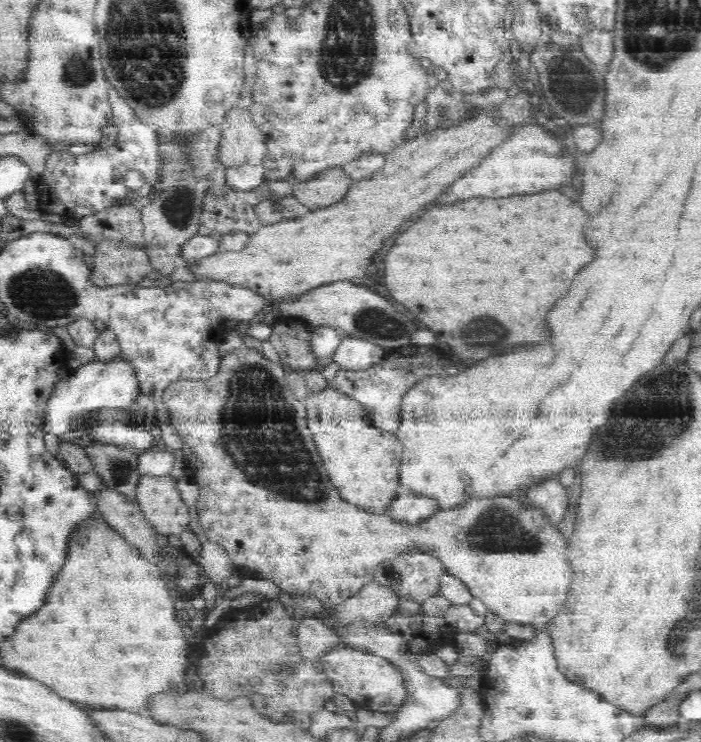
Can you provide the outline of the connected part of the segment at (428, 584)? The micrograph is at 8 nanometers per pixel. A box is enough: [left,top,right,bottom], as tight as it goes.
[373,548,444,604]

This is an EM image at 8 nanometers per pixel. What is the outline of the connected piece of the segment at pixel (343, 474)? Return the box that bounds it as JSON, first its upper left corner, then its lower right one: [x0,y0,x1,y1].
[303,390,402,514]

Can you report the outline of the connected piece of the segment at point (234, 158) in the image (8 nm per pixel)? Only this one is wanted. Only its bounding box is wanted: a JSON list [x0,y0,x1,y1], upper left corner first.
[217,110,266,168]

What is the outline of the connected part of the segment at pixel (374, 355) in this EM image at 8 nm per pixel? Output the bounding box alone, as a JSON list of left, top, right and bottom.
[333,336,385,370]

